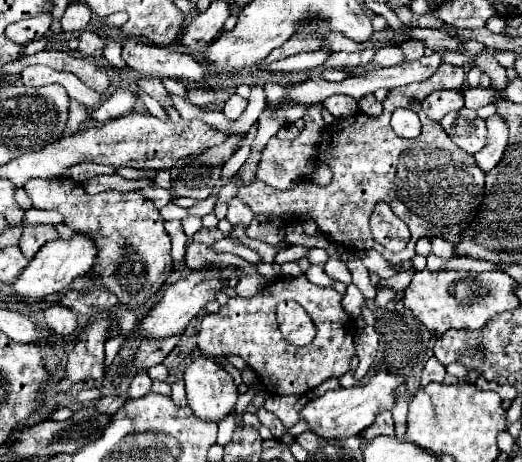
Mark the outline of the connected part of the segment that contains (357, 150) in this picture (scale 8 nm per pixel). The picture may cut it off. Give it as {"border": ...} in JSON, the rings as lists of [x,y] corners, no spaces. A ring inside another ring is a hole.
{"border":[[[443,63],[439,71],[423,83],[409,87],[397,87],[389,93],[383,103],[385,113],[393,113],[399,107],[413,109],[421,117],[421,135],[417,139],[395,137],[389,115],[367,117],[355,115],[339,121],[327,129],[325,139],[319,145],[319,161],[329,165],[333,181],[327,187],[313,183],[299,183],[295,189],[277,191],[259,179],[239,189],[239,199],[245,201],[255,215],[277,215],[277,217],[301,217],[309,213],[319,229],[337,245],[351,251],[379,251],[387,261],[401,263],[415,257],[415,243],[421,237],[443,237],[451,243],[461,241],[463,231],[473,221],[477,207],[483,201],[485,173],[475,165],[475,157],[453,145],[449,135],[439,123],[422,115],[423,97],[437,89],[459,89],[465,81],[463,67]],[[385,201],[393,213],[409,227],[411,241],[405,251],[391,253],[371,237],[369,219],[375,203]],[[409,203],[415,203],[415,213]]]}

